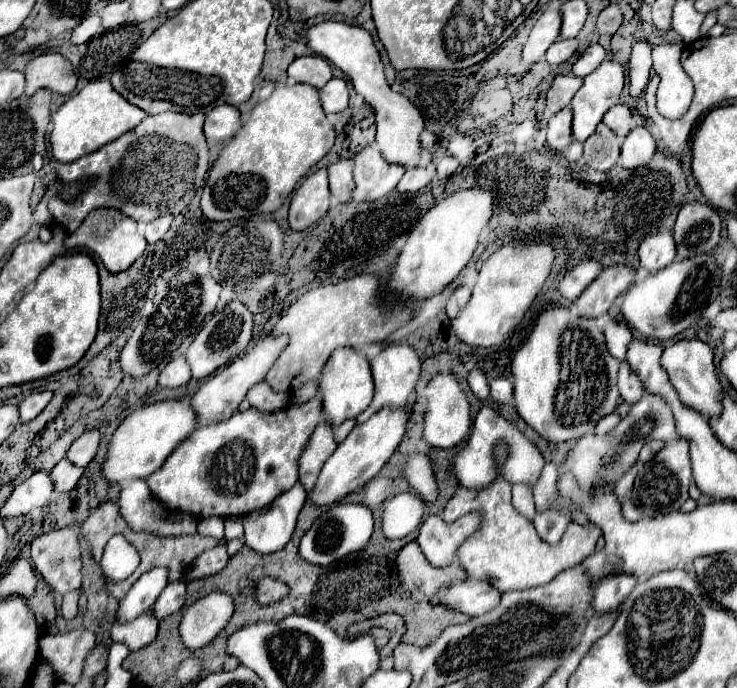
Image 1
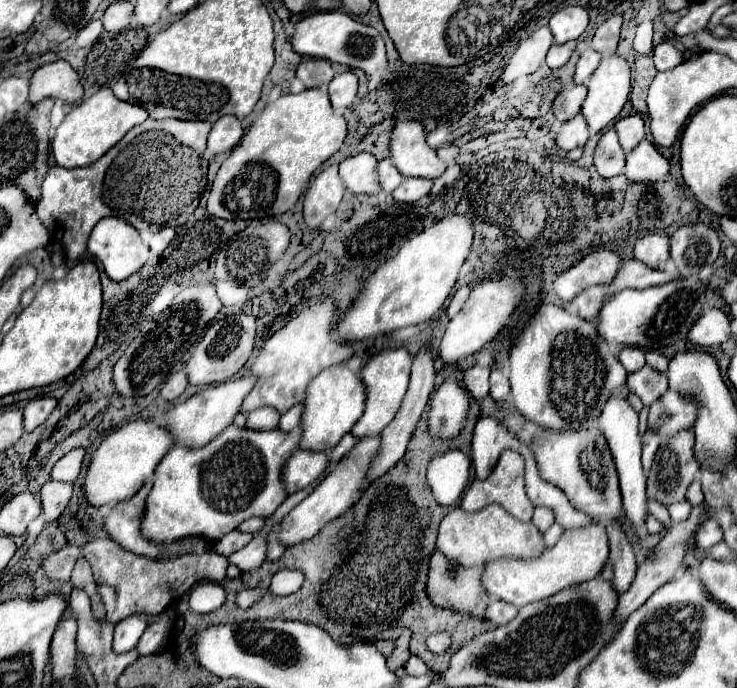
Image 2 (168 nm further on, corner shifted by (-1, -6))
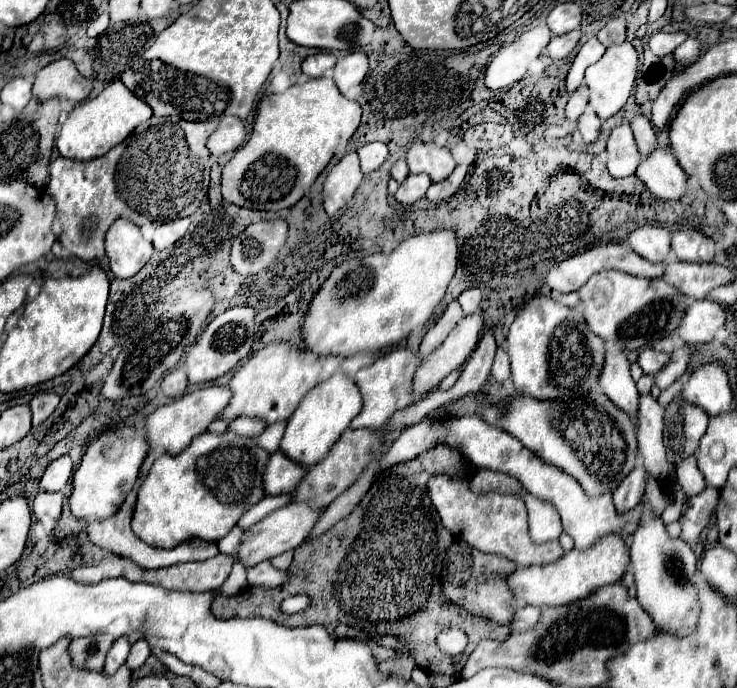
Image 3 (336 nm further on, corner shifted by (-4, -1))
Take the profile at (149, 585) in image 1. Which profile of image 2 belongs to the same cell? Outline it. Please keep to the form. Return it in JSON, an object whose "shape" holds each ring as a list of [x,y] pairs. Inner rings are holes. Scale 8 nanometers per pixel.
{"shape":[[[138,612],[138,614],[132,614],[124,620],[120,620],[114,628],[114,652],[132,650],[138,644],[142,632],[146,630],[148,620],[150,620],[150,616],[144,612]]]}

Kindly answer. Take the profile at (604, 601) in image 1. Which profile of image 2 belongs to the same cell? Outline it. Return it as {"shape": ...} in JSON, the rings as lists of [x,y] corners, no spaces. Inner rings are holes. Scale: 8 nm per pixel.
{"shape":[[[610,522],[606,526],[608,530],[608,540],[610,540],[610,558],[608,562],[614,568],[614,578],[612,578],[612,588],[618,594],[624,594],[630,584],[634,582],[638,562],[636,562],[636,552],[628,540],[628,534],[624,532],[622,524]]]}

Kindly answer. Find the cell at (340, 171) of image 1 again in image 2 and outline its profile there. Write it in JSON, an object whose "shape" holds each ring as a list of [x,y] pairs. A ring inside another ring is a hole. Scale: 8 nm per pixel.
{"shape":[[[362,152],[340,162],[340,178],[344,188],[350,194],[380,194],[380,186],[376,186],[376,162],[360,162],[364,158],[374,156]]]}

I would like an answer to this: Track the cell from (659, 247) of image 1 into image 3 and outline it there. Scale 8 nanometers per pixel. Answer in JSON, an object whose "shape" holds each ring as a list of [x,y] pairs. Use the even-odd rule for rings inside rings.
{"shape":[[[643,225],[629,233],[627,243],[631,249],[651,263],[659,263],[667,257],[671,245],[671,233],[665,227]]]}

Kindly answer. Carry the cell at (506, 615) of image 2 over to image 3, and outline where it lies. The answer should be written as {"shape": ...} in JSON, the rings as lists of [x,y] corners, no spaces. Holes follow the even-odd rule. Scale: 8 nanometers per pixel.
{"shape":[[[527,605],[515,613],[515,619],[509,627],[513,631],[527,631],[527,629],[531,629],[531,625],[535,625],[535,621],[539,621],[539,617],[541,617],[541,609]]]}

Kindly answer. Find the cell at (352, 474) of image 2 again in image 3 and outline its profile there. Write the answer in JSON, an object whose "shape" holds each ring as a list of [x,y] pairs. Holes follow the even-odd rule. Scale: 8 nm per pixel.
{"shape":[[[291,503],[291,505],[285,505],[277,511],[273,511],[263,521],[259,521],[257,525],[253,525],[251,529],[245,531],[245,535],[241,539],[241,545],[237,549],[237,559],[235,561],[243,563],[245,569],[251,569],[261,561],[273,559],[275,555],[281,555],[285,551],[293,551],[297,545],[301,545],[307,539],[307,535],[311,533],[313,525],[319,519],[319,513],[323,513],[323,511],[313,509],[309,505],[303,505],[303,503]]]}

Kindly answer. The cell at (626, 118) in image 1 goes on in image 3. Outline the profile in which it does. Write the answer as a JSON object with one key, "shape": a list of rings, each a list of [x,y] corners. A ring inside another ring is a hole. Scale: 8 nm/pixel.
{"shape":[[[643,115],[635,117],[631,121],[631,129],[633,129],[635,141],[637,141],[639,153],[643,157],[647,157],[647,153],[651,153],[651,149],[657,149],[657,133],[655,133],[655,127],[651,125],[651,121],[647,117],[643,117]]]}

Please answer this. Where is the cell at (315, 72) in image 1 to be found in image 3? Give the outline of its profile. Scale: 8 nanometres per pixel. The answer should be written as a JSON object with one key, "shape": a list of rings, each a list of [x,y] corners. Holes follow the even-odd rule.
{"shape":[[[315,53],[315,55],[309,55],[305,61],[303,61],[303,73],[307,77],[323,77],[327,75],[337,63],[337,57],[333,53]]]}

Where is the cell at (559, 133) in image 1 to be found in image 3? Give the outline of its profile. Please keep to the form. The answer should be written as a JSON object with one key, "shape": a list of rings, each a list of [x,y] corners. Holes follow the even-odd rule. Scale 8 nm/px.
{"shape":[[[587,109],[581,117],[579,117],[579,131],[585,139],[585,143],[593,143],[597,137],[599,137],[599,131],[601,131],[601,119],[597,117],[595,111]]]}

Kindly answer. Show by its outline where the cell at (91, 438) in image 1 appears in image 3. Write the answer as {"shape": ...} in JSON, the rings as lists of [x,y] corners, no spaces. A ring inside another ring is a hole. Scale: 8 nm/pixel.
{"shape":[[[63,455],[59,459],[55,459],[43,473],[41,481],[39,481],[39,491],[61,491],[69,477],[71,477],[71,469],[73,469],[73,463],[71,463],[71,457],[69,455]]]}

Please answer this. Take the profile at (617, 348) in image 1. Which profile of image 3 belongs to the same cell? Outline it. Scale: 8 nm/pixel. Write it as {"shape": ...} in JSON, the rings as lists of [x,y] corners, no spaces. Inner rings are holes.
{"shape":[[[645,349],[645,351],[641,351],[637,361],[639,361],[639,365],[645,373],[653,375],[653,373],[657,373],[657,369],[661,369],[669,363],[669,357],[671,357],[669,353],[659,353],[655,349]]]}

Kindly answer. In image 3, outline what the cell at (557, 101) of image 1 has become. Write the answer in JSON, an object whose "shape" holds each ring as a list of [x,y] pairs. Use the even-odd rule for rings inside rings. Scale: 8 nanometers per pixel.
{"shape":[[[581,85],[569,97],[569,103],[567,103],[567,109],[565,109],[567,111],[567,119],[569,121],[577,121],[581,117],[581,113],[585,111],[587,103],[589,103],[589,89],[585,85]]]}

